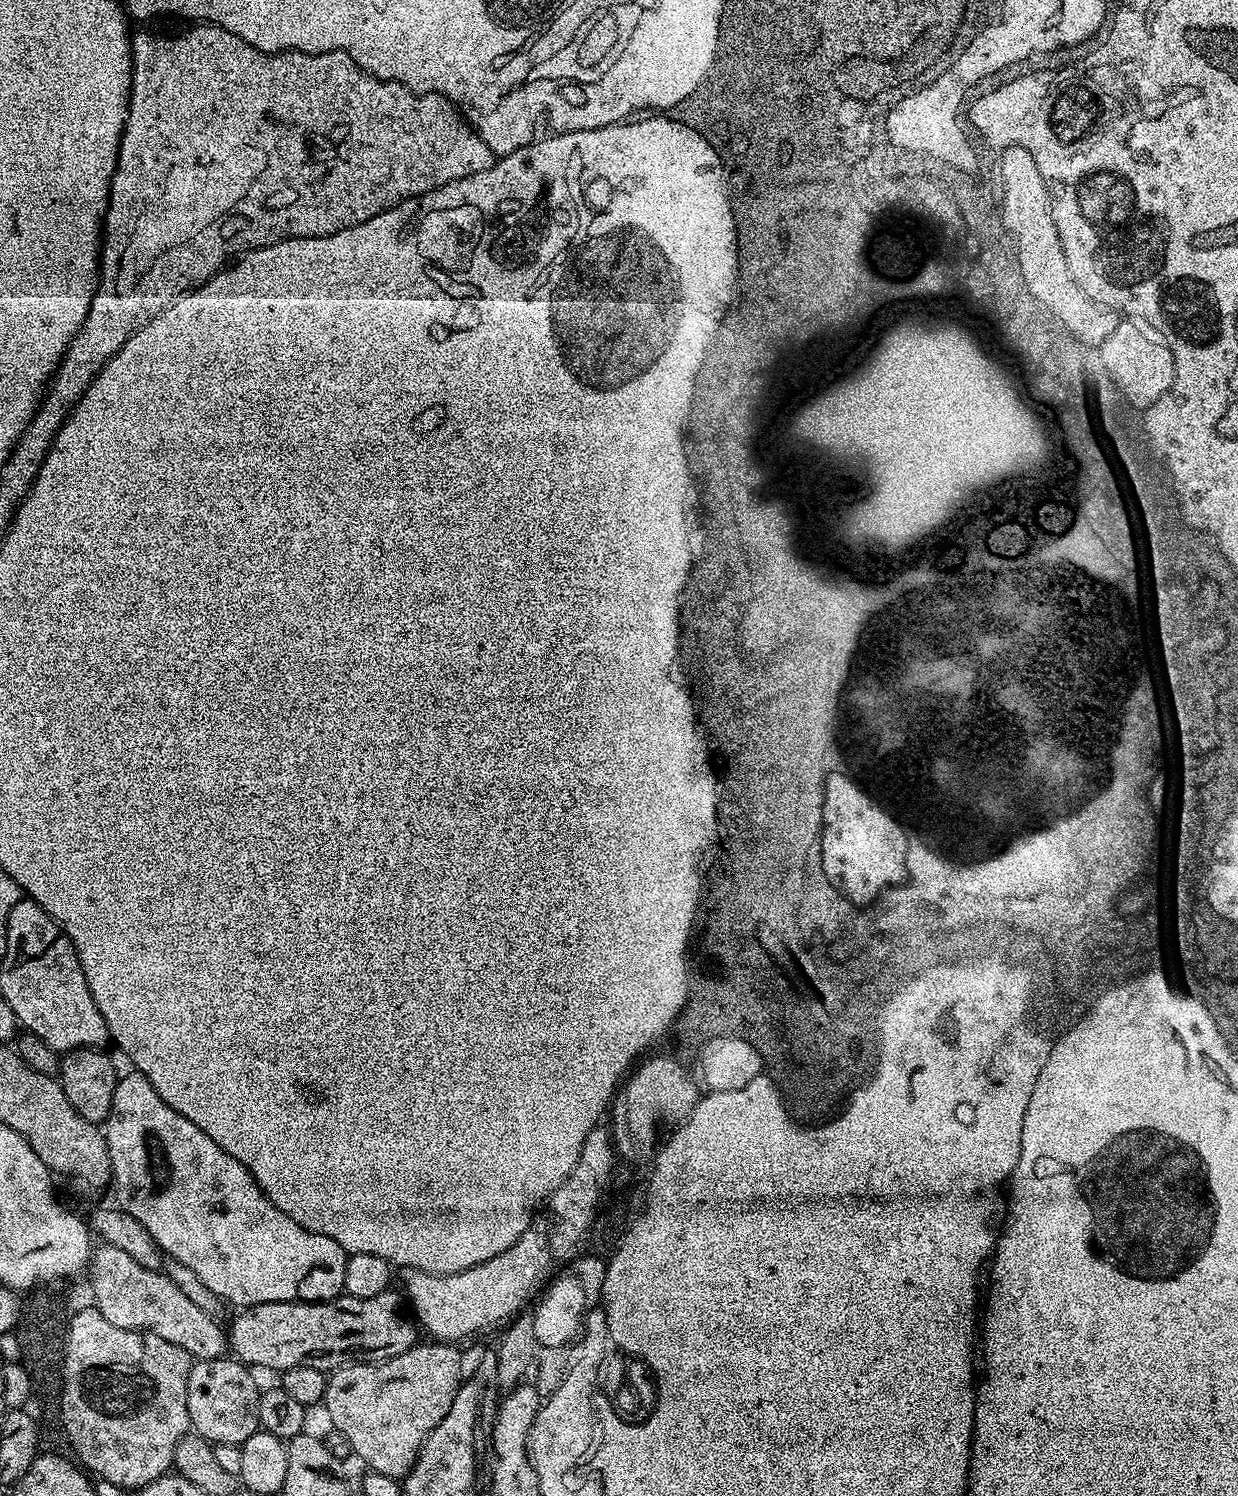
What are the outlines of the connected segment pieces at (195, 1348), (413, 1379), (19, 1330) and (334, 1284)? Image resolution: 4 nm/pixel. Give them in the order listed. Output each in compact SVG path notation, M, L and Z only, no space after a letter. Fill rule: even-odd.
M104 1242L93 1251L91 1272L92 1296L96 1299L93 1300L94 1306L106 1322L114 1322L114 1326L126 1330L143 1330L158 1338L166 1338L166 1342L182 1346L182 1350L196 1360L219 1360L225 1355L225 1329L220 1329L211 1315L194 1306L163 1271L146 1269L125 1250Z
M417 1342L413 1344L410 1350L406 1350L402 1354L398 1354L389 1360L379 1362L357 1362L355 1364L345 1364L342 1368L337 1368L328 1376L328 1385L324 1391L324 1399L322 1408L328 1411L328 1420L335 1431L341 1432L352 1447L355 1459L365 1460L367 1466L373 1472L381 1472L387 1476L395 1476L403 1478L408 1475L408 1471L412 1468L412 1463L416 1461L416 1455L419 1454L420 1448L424 1444L424 1439L434 1430L434 1426L438 1426L438 1422L442 1422L442 1418L446 1418L446 1413L450 1411L450 1402L454 1402L454 1394L460 1389L462 1383L462 1372L460 1376L460 1352L455 1343L452 1342L428 1342L432 1344L423 1344Z
M36 1290L27 1297L14 1333L20 1347L19 1363L28 1371L32 1380L35 1399L40 1399L40 1439L45 1449L56 1450L66 1440L60 1422L60 1389L64 1387L64 1344L68 1340L70 1308L64 1305L58 1293L44 1291L48 1290Z
M128 1070L125 1076L123 1073L117 1079L113 1106L102 1131L109 1150L109 1160L112 1163L111 1183L114 1187L116 1186L117 1201L115 1200L115 1203L119 1209L132 1215L149 1231L165 1257L172 1257L181 1264L190 1266L190 1269L198 1274L198 1278L221 1301L227 1302L229 1300L232 1304L240 1304L236 1306L269 1304L270 1302L314 1304L325 1300L334 1300L344 1292L344 1275L348 1261L344 1248L338 1246L338 1242L334 1242L334 1238L314 1234L310 1230L298 1226L286 1214L282 1214L282 1210L278 1210L278 1206L274 1206L274 1202L270 1202L266 1198L266 1194L257 1186L256 1180L248 1173L246 1166L242 1166L242 1162L238 1162L238 1158L226 1154L226 1150L222 1150L222 1146L218 1146L218 1142L214 1142L214 1138L210 1138L210 1134L202 1134L202 1130L198 1130L198 1126L194 1126L194 1122L190 1122L190 1118L182 1118L182 1114L178 1114L178 1110L166 1106L166 1102L162 1102L162 1098L158 1094L158 1090L154 1090L154 1086L150 1086L150 1082L141 1072Z

